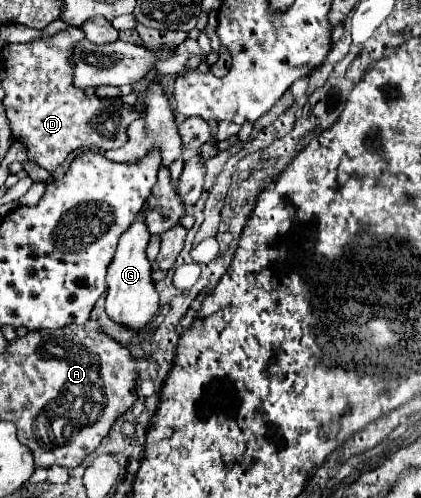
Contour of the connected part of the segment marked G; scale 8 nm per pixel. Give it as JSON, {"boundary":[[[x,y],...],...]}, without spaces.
{"boundary":[[[145,203],[135,221],[129,225],[129,229],[121,235],[117,253],[107,267],[107,315],[115,319],[117,323],[129,325],[133,329],[143,329],[151,317],[159,311],[159,293],[155,289],[155,283],[151,279],[151,263],[147,259],[147,243],[149,243],[149,229],[145,223],[145,209],[149,205]]]}

